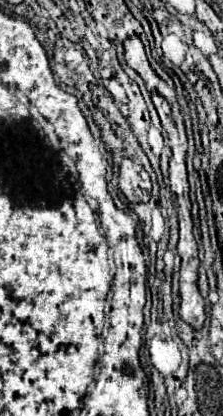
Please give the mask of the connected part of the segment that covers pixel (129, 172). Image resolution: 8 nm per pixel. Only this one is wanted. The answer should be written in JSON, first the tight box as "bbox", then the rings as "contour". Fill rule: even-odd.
{"bbox":[119,159,151,203],"contour":[[[123,159],[123,163],[121,163],[119,187],[131,203],[145,203],[151,197],[149,173],[131,159]]]}

